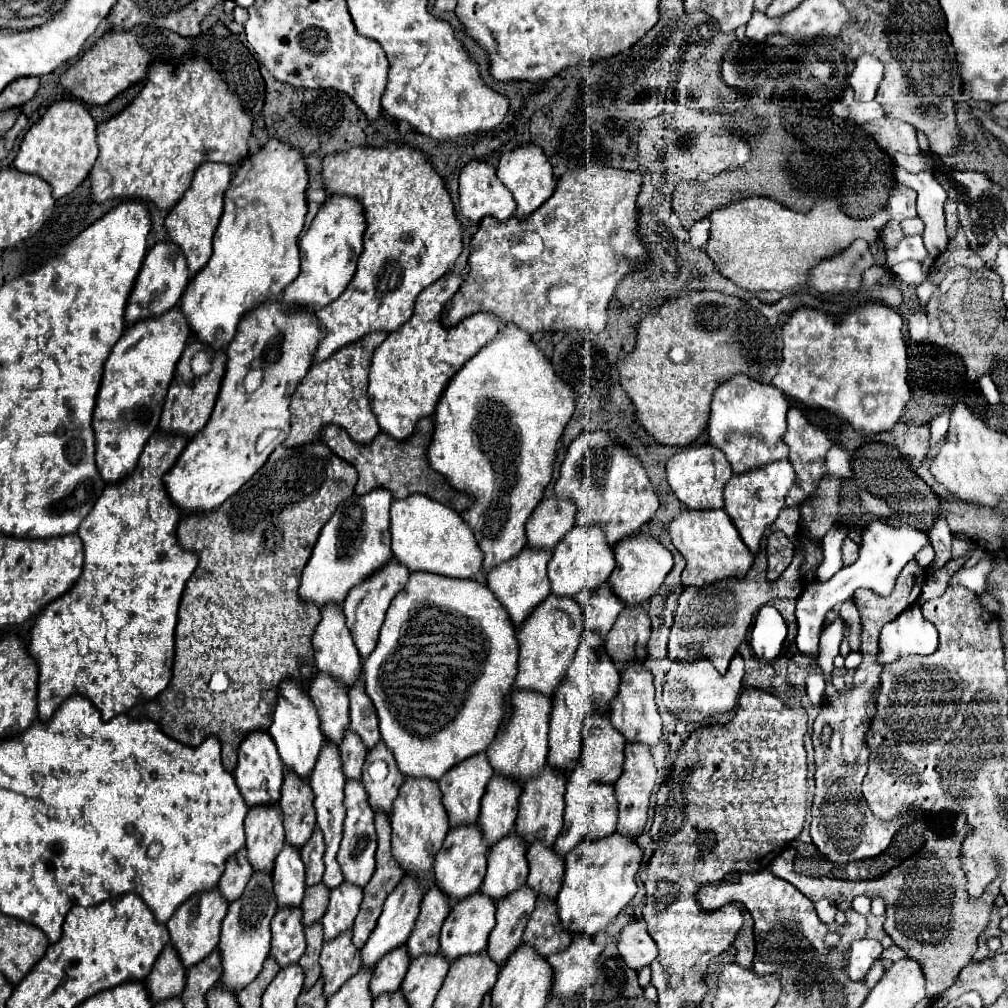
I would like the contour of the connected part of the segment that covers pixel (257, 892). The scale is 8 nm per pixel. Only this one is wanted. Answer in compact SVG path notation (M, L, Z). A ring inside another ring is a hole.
M254 873L248 881L244 895L228 907L228 913L222 921L222 935L218 943L222 959L222 977L220 987L238 993L250 985L262 971L264 961L270 951L270 921L276 915L276 899L272 893L272 877L266 873Z

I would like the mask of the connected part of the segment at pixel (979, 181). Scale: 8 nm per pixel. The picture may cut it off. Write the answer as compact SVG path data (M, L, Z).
M954 169L954 175L952 177L960 185L964 185L968 189L968 197L970 199L976 199L976 197L988 193L990 187L992 187L992 181L984 173L976 173L976 171L956 171Z

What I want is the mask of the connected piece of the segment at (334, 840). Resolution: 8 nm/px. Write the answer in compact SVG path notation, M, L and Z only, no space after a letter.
M326 741L326 743L322 745L322 749L320 749L318 763L316 763L314 771L312 771L310 787L312 787L312 793L314 793L314 809L316 809L316 815L318 815L318 829L324 833L324 843L326 843L326 851L324 851L326 871L324 871L322 883L324 883L326 887L330 887L330 889L336 889L336 887L344 881L342 871L340 871L340 867L338 867L338 861L336 861L336 853L338 853L340 839L342 839L342 823L344 823L344 817L346 817L344 785L346 785L346 779L344 779L344 775L342 775L342 761L340 761L338 747Z

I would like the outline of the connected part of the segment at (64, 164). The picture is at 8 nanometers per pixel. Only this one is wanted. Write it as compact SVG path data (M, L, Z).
M58 101L44 117L34 123L24 135L14 167L22 173L32 173L50 183L54 199L60 199L72 193L92 171L98 159L98 141L96 141L96 123L80 101Z

